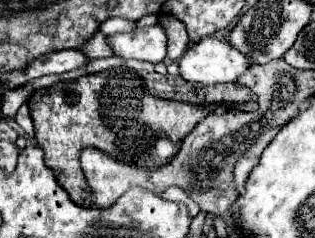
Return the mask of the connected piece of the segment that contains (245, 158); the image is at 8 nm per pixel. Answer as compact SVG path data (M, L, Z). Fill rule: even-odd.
M278 127L278 129L268 129L266 133L262 133L262 137L258 137L258 141L256 141L256 143L254 143L254 145L238 159L238 163L236 163L236 167L234 167L234 183L236 183L236 191L242 193L246 181L248 181L250 171L252 171L254 165L260 161L262 151L268 147L268 143L274 139L274 135L276 135L278 131L280 131L280 127Z

